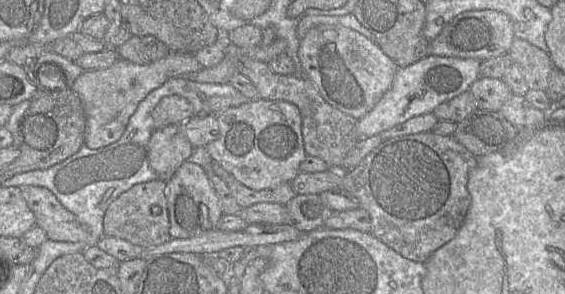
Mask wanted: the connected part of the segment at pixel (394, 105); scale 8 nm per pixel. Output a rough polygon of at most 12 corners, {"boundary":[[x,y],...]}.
{"boundary":[[427,55],[398,68],[359,139],[469,90],[481,61]]}

